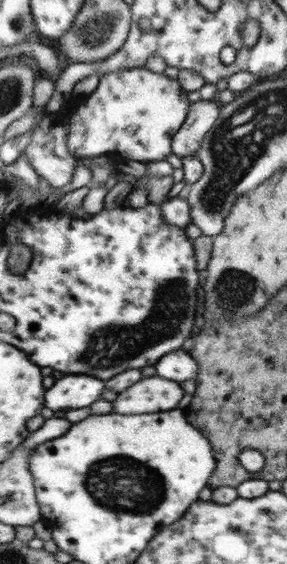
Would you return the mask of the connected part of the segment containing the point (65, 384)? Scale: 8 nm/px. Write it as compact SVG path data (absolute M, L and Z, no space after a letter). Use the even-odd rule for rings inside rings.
M64 376L46 392L46 406L52 410L76 410L92 406L100 400L104 388L104 380L94 376Z

